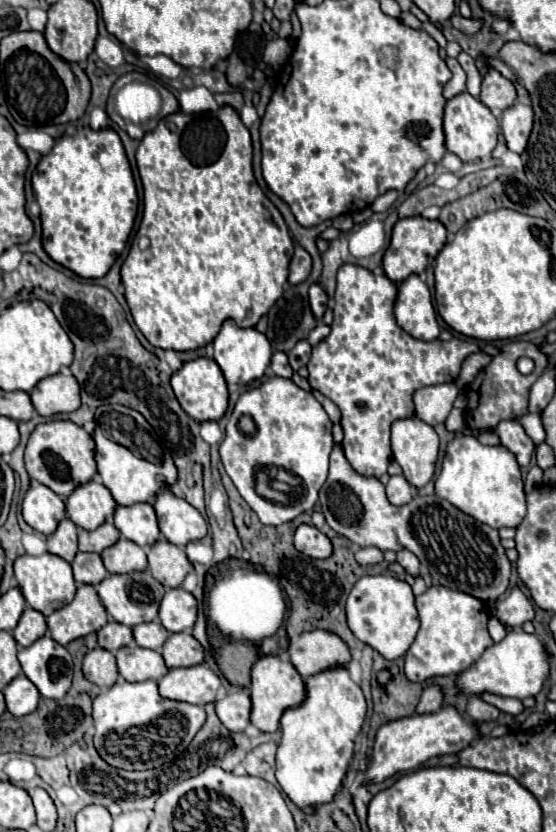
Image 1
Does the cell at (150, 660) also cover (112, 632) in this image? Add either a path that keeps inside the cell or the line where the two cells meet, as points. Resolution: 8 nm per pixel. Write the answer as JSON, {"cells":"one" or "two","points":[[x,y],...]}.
{"cells":"two","points":[[115,654],[119,649],[121,649],[121,647],[126,647],[127,645],[130,645],[134,642]]}

